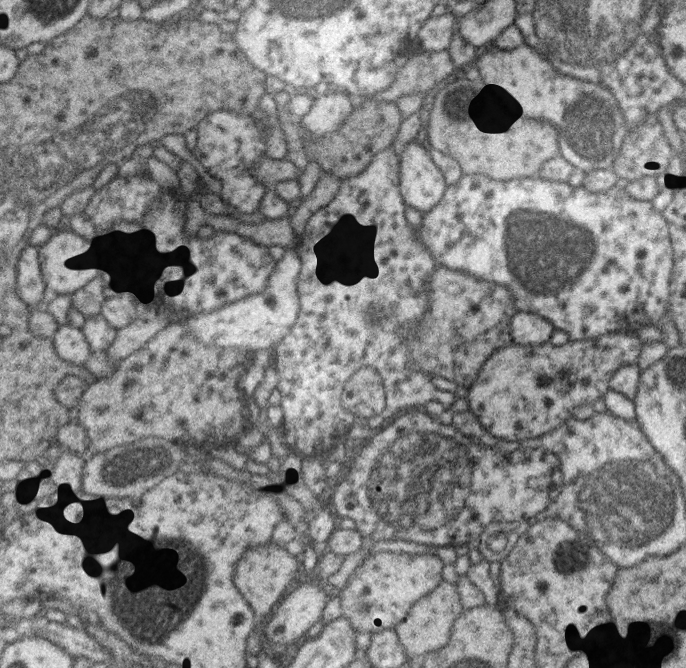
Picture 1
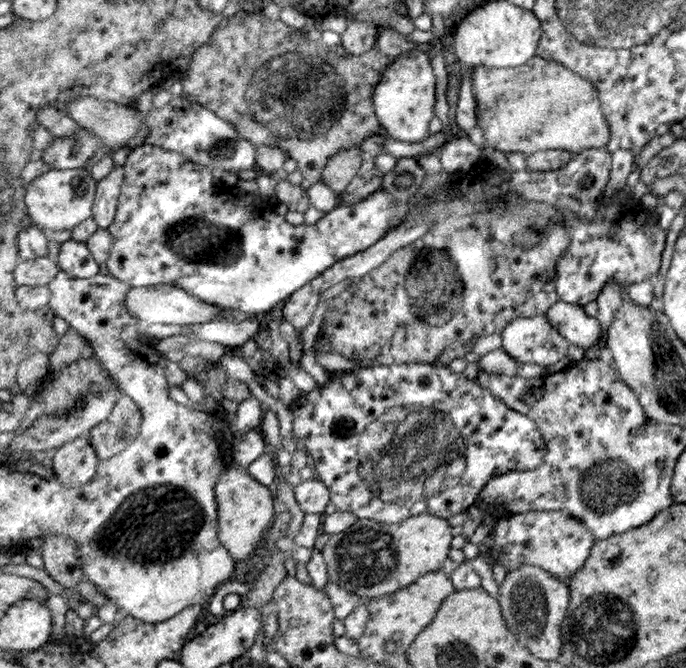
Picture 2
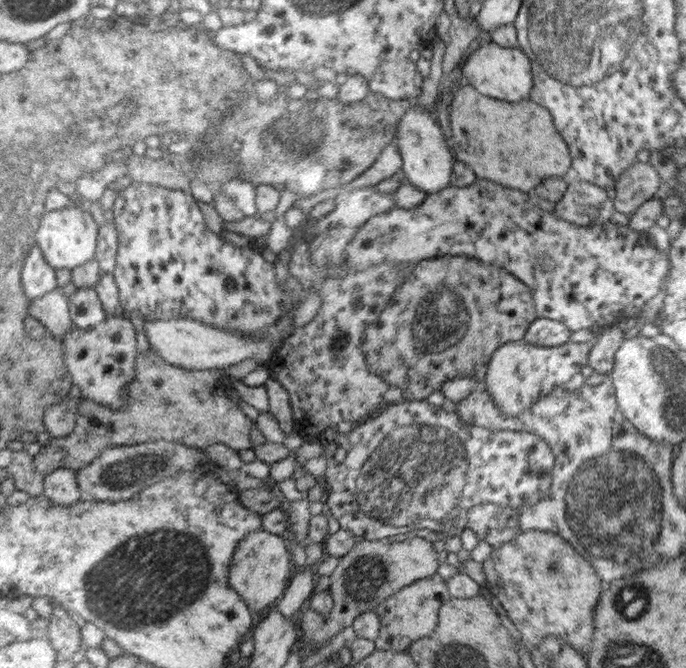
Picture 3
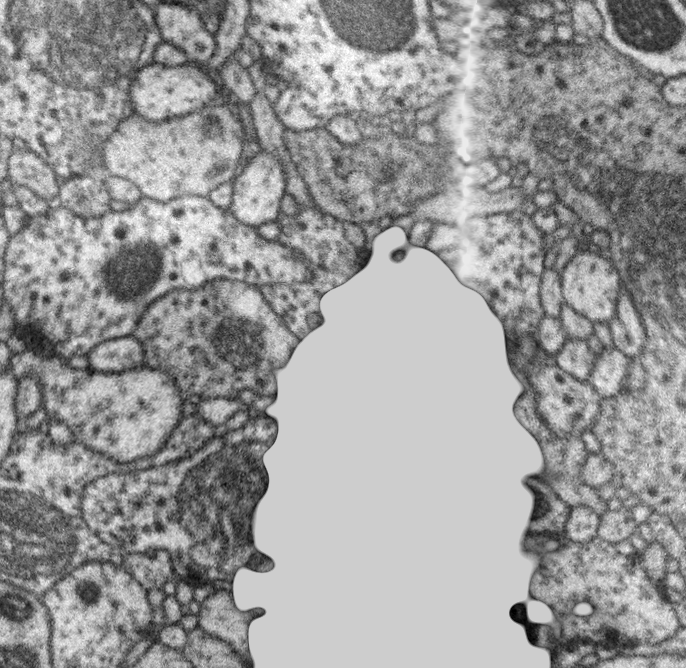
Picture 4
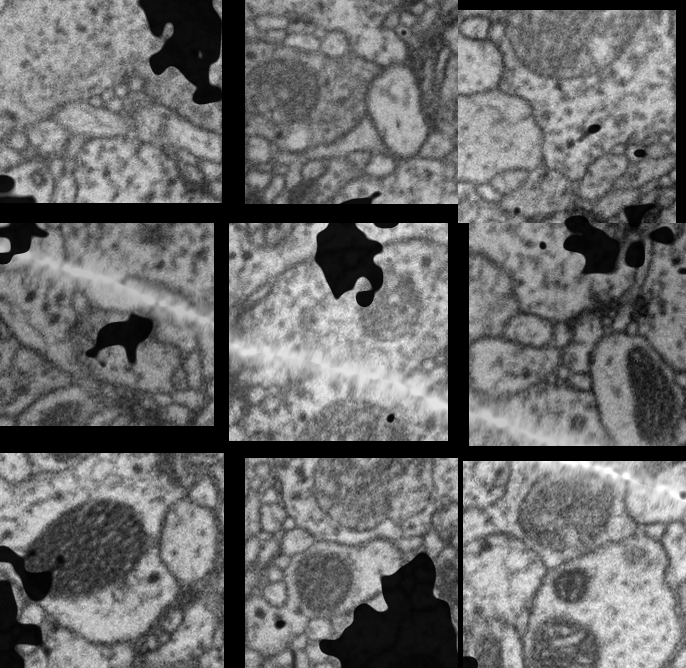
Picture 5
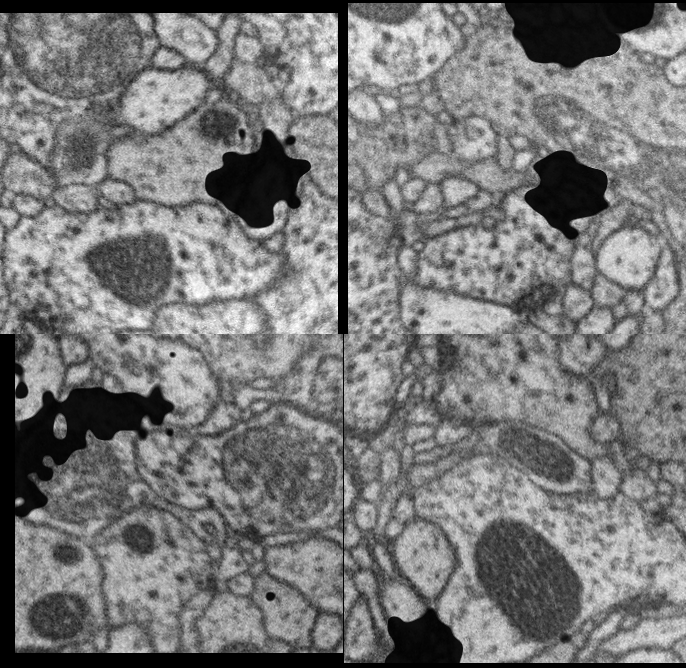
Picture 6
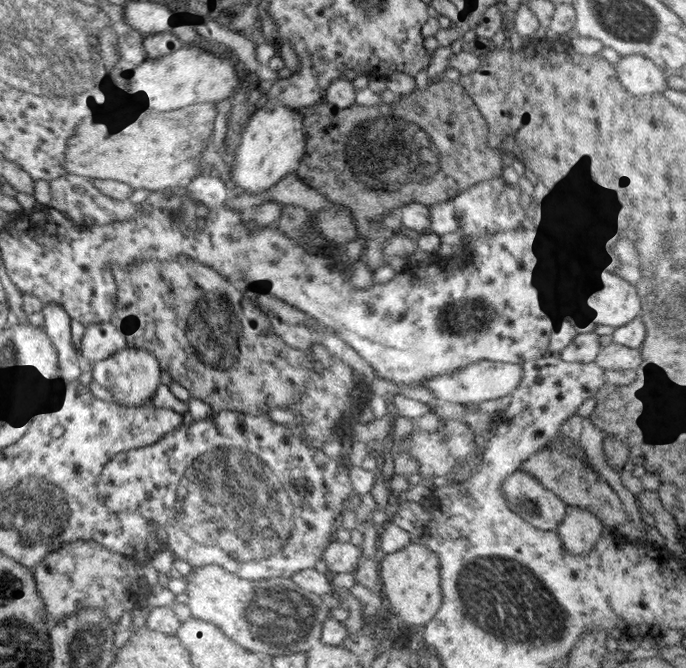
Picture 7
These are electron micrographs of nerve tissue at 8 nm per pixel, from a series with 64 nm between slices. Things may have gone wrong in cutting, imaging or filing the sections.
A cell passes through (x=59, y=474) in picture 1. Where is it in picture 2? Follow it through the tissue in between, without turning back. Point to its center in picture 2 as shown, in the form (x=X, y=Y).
(x=75, y=463)

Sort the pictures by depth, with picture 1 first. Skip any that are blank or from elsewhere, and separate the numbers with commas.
1, 6, 4, 3, 5, 7, 2

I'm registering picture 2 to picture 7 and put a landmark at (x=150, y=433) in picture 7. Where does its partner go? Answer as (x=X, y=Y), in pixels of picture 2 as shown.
(x=505, y=398)

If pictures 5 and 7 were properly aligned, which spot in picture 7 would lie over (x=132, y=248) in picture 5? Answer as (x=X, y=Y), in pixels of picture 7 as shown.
(x=486, y=331)

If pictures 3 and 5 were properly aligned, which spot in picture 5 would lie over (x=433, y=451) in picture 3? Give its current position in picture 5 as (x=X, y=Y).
(x=373, y=433)

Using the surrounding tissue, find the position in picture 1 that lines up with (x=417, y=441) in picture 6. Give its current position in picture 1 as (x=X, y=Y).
(x=262, y=464)

